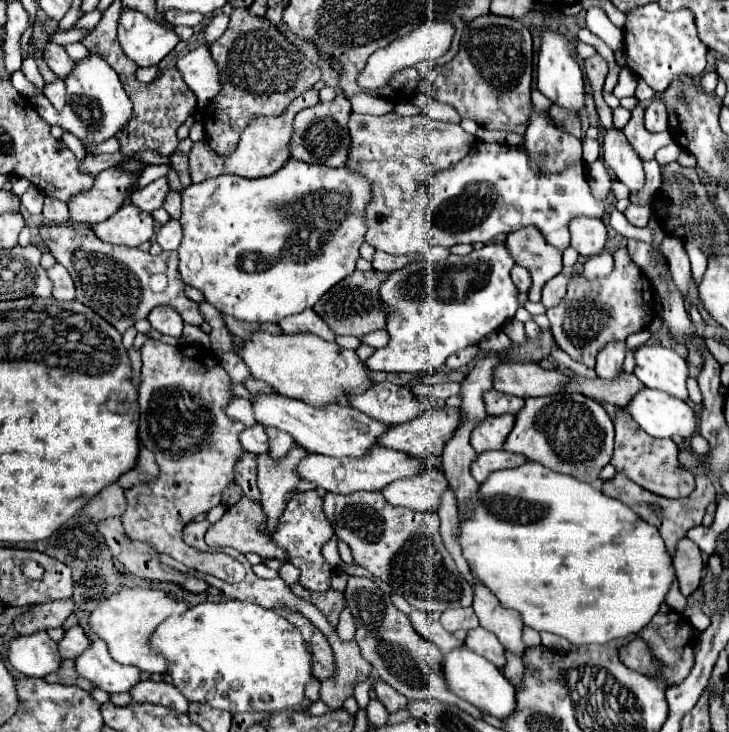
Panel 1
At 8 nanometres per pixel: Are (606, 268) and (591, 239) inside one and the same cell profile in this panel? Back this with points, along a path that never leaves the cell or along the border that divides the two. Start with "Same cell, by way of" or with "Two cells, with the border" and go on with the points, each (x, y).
Two cells, with the border (582, 260), (588, 259), (590, 256), (598, 255), (599, 253), (601, 253), (603, 249), (605, 249)

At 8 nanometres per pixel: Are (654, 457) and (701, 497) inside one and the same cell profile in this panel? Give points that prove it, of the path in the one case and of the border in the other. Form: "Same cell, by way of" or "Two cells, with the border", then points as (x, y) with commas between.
Two cells, with the border (617, 473), (627, 476), (632, 482), (644, 488), (644, 490), (652, 492), (652, 494), (669, 499), (682, 499), (694, 491), (696, 472)

